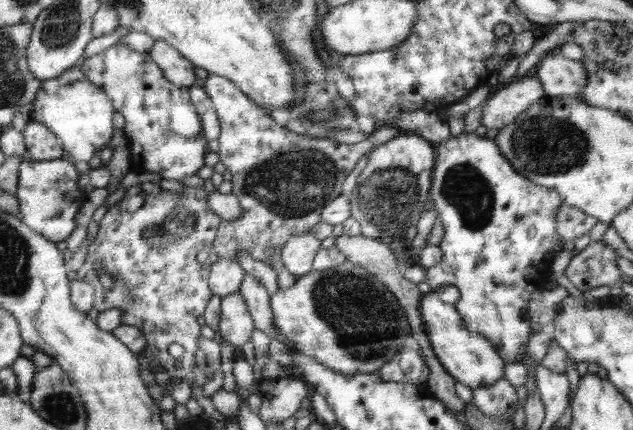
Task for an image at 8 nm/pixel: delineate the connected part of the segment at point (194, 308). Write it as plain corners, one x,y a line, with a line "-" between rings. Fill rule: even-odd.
140,186
127,188
121,200
109,206
99,224
97,236
87,248
83,267
76,271
79,281
89,282
94,287
92,308
98,312
113,307
123,309
123,323
140,329
147,342
145,351
150,351
158,358
170,377
190,378
196,369
195,352
199,349
198,337
202,333
197,318
204,315
206,305
213,297
208,284
210,264
207,259
218,236
218,227
223,221
219,214
211,209
210,197
211,193
207,193
204,187
185,187
181,192
161,189
157,194
149,194
-
96,261
101,261
107,275
112,277
110,289
103,287
99,281
93,267
-
171,343
181,344
185,349
184,354
178,358
171,356
168,352

